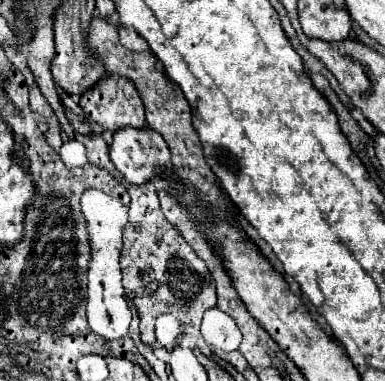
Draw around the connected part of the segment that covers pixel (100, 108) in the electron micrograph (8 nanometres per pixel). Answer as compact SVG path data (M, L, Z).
M105 76L89 92L83 92L79 106L91 122L101 124L105 130L115 132L123 126L145 126L145 110L137 88L121 76Z

